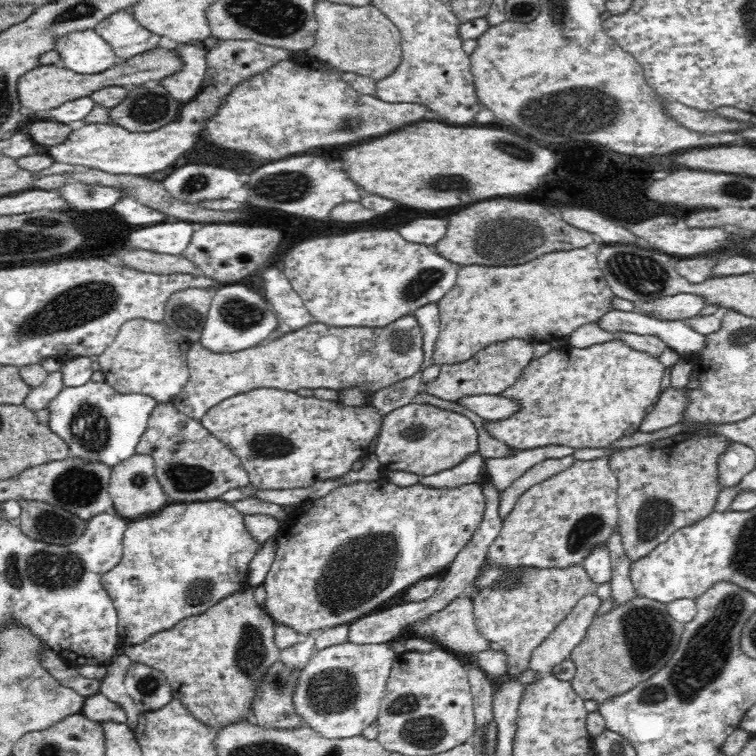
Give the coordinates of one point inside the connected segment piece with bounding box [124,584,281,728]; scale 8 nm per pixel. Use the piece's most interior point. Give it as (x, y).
(213, 660)

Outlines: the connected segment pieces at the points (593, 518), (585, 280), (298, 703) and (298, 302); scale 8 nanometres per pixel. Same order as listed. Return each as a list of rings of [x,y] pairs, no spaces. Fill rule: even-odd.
[[[607,457],[575,460],[570,468],[535,484],[520,496],[512,512],[504,518],[498,538],[490,544],[487,560],[505,566],[521,564],[540,568],[582,565],[594,551],[607,549],[611,536],[619,533],[618,487],[618,479],[609,467]]]
[[[586,247],[542,254],[517,266],[482,266],[474,264],[458,269],[456,286],[438,302],[440,338],[433,354],[434,364],[456,364],[470,360],[476,352],[497,341],[509,339],[543,342],[548,336],[558,340],[568,338],[578,328],[594,324],[608,312],[615,310],[616,295],[608,287],[597,254]]]
[[[347,640],[345,643],[329,646],[323,648],[321,651],[317,651],[316,654],[308,661],[308,664],[306,664],[306,666],[301,670],[298,686],[295,688],[296,692],[294,693],[293,698],[295,711],[303,718],[305,725],[313,728],[316,732],[319,732],[326,738],[348,738],[351,736],[362,735],[363,730],[370,726],[370,724],[378,718],[381,709],[381,702],[388,684],[390,671],[392,670],[395,657],[396,653],[393,651],[392,646],[389,643],[354,644]]]
[[[280,265],[264,268],[262,284],[265,300],[289,332],[298,332],[313,324],[313,316],[308,313],[304,302],[290,285]]]

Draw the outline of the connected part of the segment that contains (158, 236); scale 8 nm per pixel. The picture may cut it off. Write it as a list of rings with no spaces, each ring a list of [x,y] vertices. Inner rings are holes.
[[[170,220],[132,232],[125,246],[159,252],[159,254],[182,255],[198,228],[189,221]]]

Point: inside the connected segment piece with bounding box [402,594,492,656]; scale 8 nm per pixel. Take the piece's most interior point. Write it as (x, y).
(454, 628)

